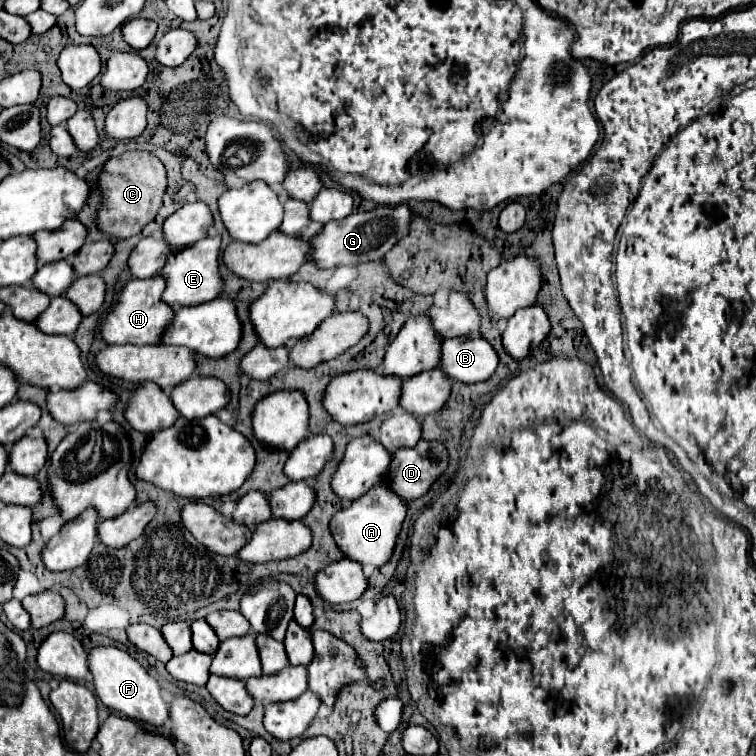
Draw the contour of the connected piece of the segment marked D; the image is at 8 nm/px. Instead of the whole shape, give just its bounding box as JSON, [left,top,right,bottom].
[389,440,449,500]

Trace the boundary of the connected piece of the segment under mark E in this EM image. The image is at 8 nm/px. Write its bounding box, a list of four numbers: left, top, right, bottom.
[161,236,221,306]

